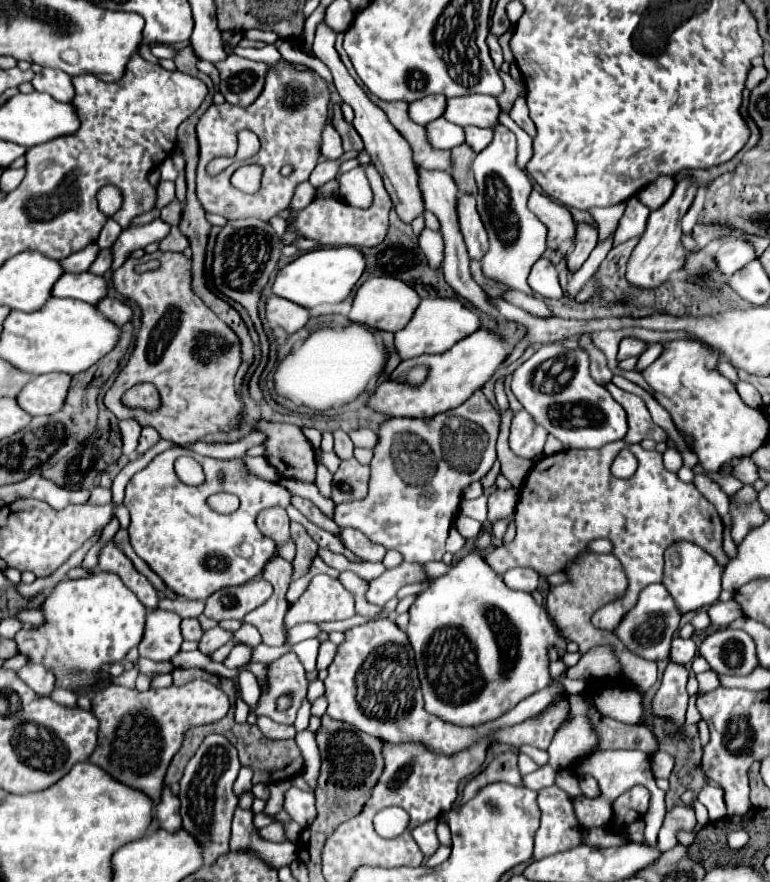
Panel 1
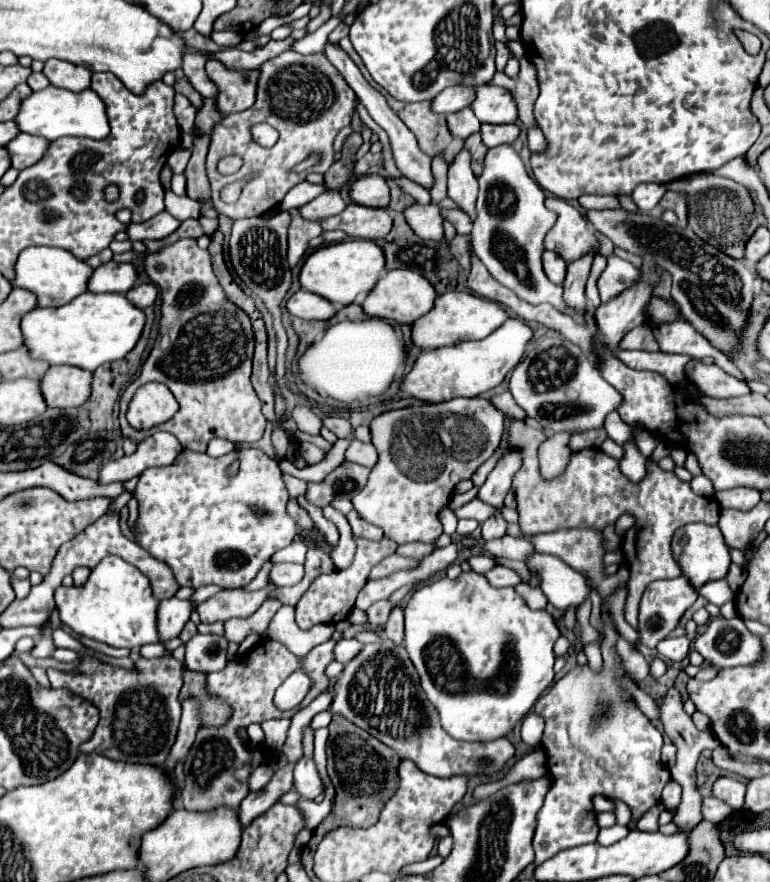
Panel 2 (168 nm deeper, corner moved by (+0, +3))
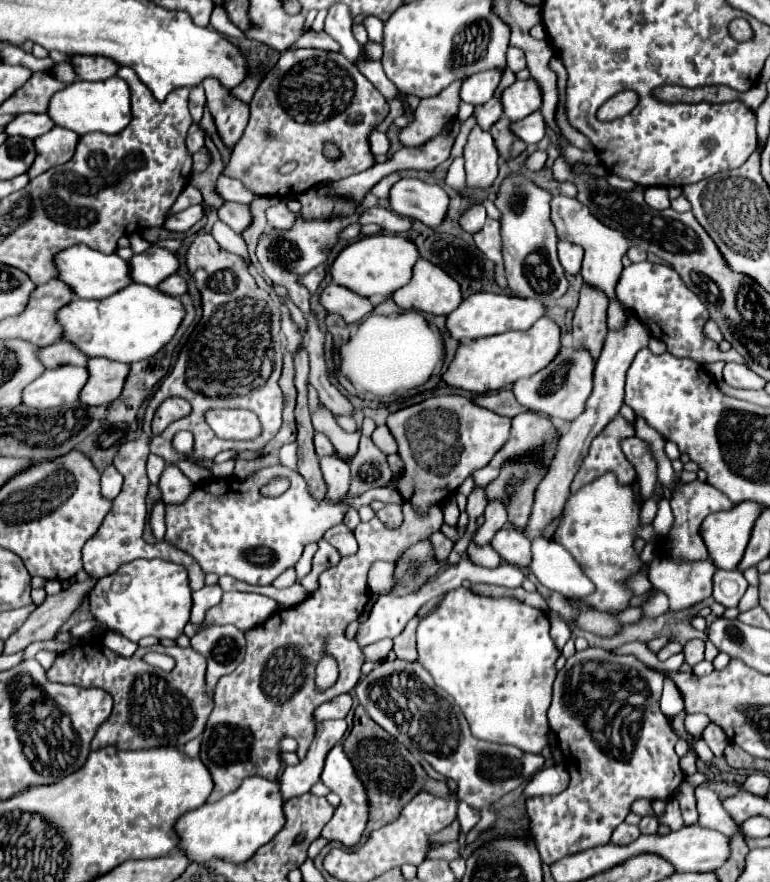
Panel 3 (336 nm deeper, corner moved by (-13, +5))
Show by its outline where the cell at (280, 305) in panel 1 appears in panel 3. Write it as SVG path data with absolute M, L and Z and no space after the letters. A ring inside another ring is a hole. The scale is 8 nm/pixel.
M329 284L321 292L319 302L329 314L339 314L347 324L359 322L373 310L373 304L367 298L363 298L339 284Z

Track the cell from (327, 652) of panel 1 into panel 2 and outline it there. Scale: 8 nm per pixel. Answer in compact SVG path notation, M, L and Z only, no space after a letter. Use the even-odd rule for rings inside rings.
M342 638L336 648L334 648L334 656L338 662L350 662L352 658L356 658L362 652L364 644L360 644L356 638Z

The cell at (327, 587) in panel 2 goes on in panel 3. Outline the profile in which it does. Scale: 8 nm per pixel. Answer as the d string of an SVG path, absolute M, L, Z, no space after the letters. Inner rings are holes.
M405 504L405 520L397 530L389 530L385 528L377 518L369 520L369 522L361 522L355 528L355 538L359 542L359 552L349 556L349 558L341 558L341 562L329 570L325 570L319 576L319 588L307 596L301 604L293 606L293 608L285 608L285 610L277 610L267 622L263 622L261 626L245 632L247 638L247 652L243 662L235 668L235 672L223 676L215 688L215 708L207 720L207 726L201 734L201 762L209 768L211 778L215 782L215 788L211 792L211 796L207 798L207 802L217 802L223 796L235 792L241 782L249 776L261 776L265 780L277 780L281 762L279 762L279 748L277 742L281 736L291 736L291 738L303 738L305 732L311 732L311 740L315 734L315 726L311 722L313 718L313 710L339 696L349 692L357 680L361 678L361 664L363 654L359 644L355 644L355 639L345 638L345 626L359 618L359 610L363 610L363 606L369 602L369 588L367 588L367 572L371 568L373 562L377 560L387 560L387 562L397 562L399 556L403 556L403 552L407 548L411 548L411 544L417 544L419 540L429 538L433 532L441 530L443 526L443 514L439 506L433 506L427 516L417 516L409 504ZM321 652L329 652L337 664L339 664L339 680L333 688L325 690L325 692L317 692L313 678L315 678L315 664L321 656Z

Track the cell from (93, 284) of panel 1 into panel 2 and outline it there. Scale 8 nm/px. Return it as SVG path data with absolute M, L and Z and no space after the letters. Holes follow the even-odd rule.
M114 260L108 264L102 264L94 270L90 278L90 292L128 292L136 286L138 270L126 262L116 264Z

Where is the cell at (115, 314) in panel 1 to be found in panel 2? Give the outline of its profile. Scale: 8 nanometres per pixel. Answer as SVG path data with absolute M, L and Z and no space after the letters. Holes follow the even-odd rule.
M148 282L148 284L136 286L134 290L130 290L126 294L128 294L126 298L130 298L130 302L138 304L140 308L146 308L146 306L152 306L154 304L154 300L158 296L158 286L152 284L152 282Z

